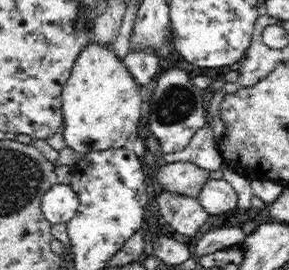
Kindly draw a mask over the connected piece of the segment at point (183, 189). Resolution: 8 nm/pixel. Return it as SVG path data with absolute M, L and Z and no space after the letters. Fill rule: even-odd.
M176 161L162 164L156 173L158 185L163 191L197 197L203 185L208 181L210 171L200 169L189 161Z

